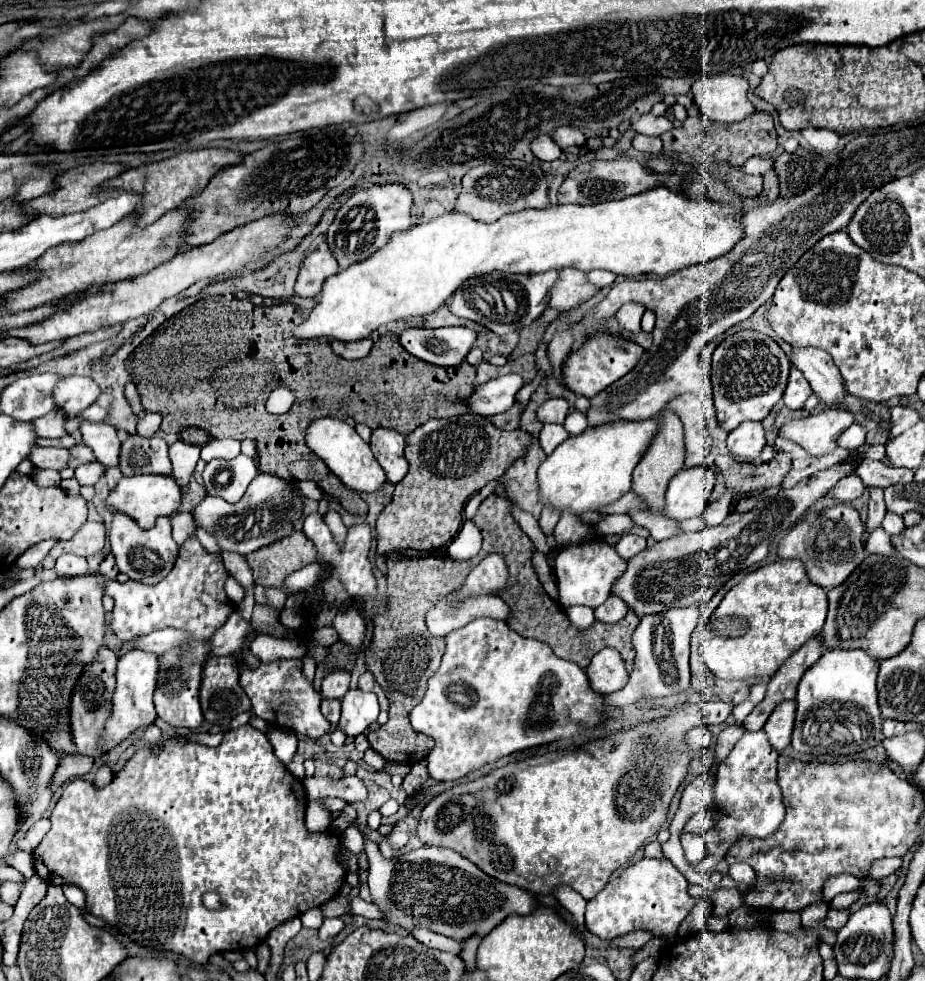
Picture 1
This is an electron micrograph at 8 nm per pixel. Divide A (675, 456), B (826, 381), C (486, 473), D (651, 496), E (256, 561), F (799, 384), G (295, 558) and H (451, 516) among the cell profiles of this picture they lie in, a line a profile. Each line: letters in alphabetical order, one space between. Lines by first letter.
A D
B
C H
E G
F

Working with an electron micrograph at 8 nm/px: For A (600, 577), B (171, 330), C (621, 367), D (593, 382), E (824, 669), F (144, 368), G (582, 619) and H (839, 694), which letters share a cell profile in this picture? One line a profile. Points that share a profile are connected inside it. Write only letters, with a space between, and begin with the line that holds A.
A
B F
C D
E H
G

